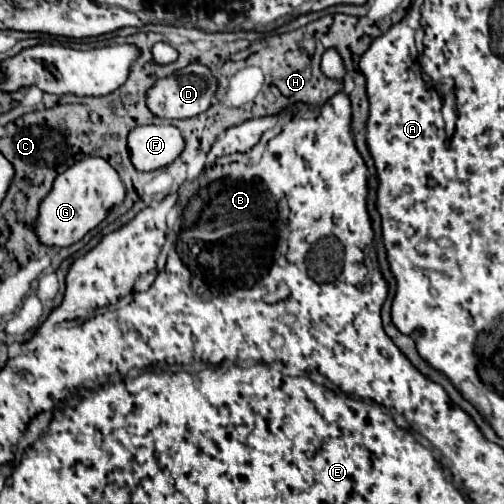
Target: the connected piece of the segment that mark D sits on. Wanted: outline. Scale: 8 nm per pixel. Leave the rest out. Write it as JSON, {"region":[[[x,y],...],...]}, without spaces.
{"region":[[[192,63],[180,73],[174,73],[172,77],[166,77],[164,81],[156,81],[156,85],[148,91],[148,107],[154,115],[164,119],[190,119],[200,113],[204,113],[218,91],[218,79],[212,75],[212,71],[206,65]]]}

